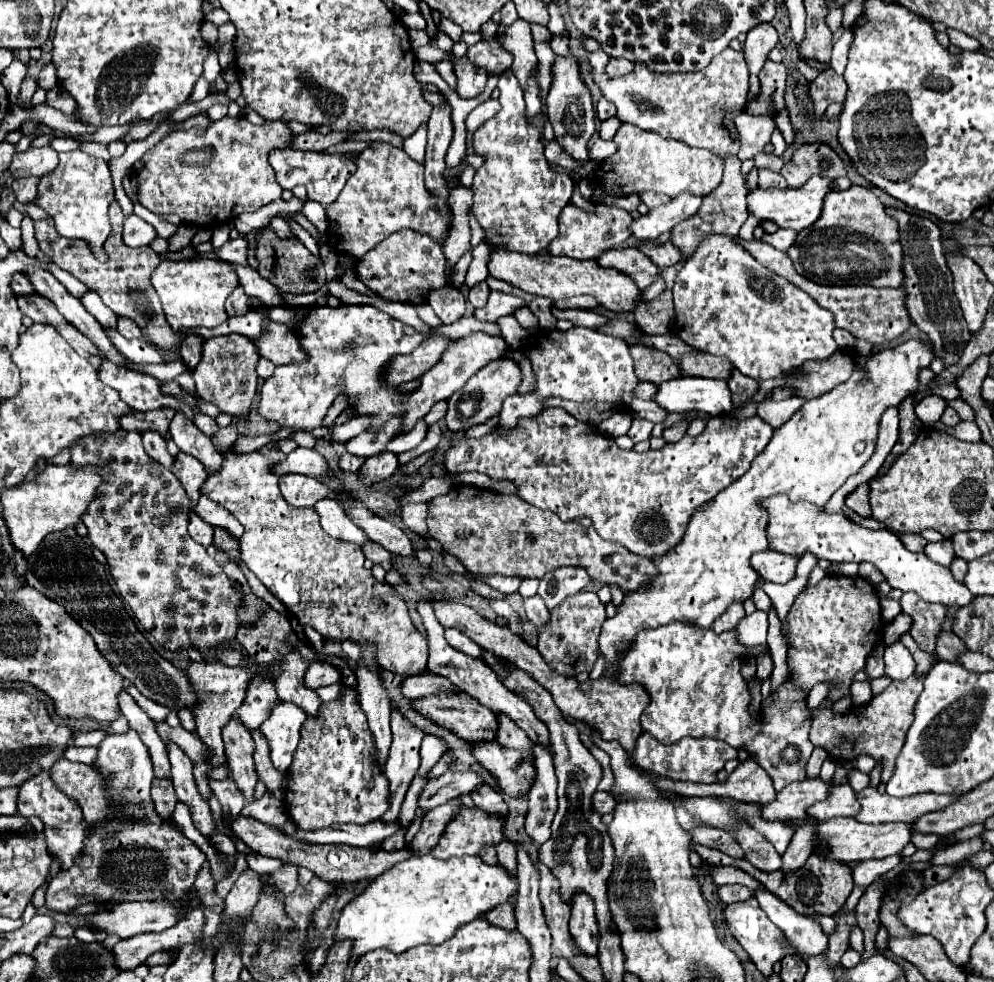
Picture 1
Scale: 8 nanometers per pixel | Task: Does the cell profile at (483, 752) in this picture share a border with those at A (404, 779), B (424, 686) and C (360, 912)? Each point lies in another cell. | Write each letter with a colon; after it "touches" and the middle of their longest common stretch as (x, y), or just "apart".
A: apart
B: apart
C: apart

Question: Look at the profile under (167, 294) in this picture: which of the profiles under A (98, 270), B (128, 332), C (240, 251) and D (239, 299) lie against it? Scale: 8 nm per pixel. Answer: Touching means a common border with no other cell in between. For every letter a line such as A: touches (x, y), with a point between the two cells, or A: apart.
A: touches (161, 302)
B: apart
C: touches (225, 260)
D: touches (227, 298)

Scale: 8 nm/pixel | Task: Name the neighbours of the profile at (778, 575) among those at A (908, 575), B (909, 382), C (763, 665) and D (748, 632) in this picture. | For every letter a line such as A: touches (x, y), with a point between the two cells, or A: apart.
A: touches (783, 553)
B: touches (752, 565)
C: apart
D: apart

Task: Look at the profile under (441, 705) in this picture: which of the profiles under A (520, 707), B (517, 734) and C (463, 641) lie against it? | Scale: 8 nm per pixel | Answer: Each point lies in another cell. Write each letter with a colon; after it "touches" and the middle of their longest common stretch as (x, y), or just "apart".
A: touches (475, 698)
B: touches (497, 724)
C: apart

